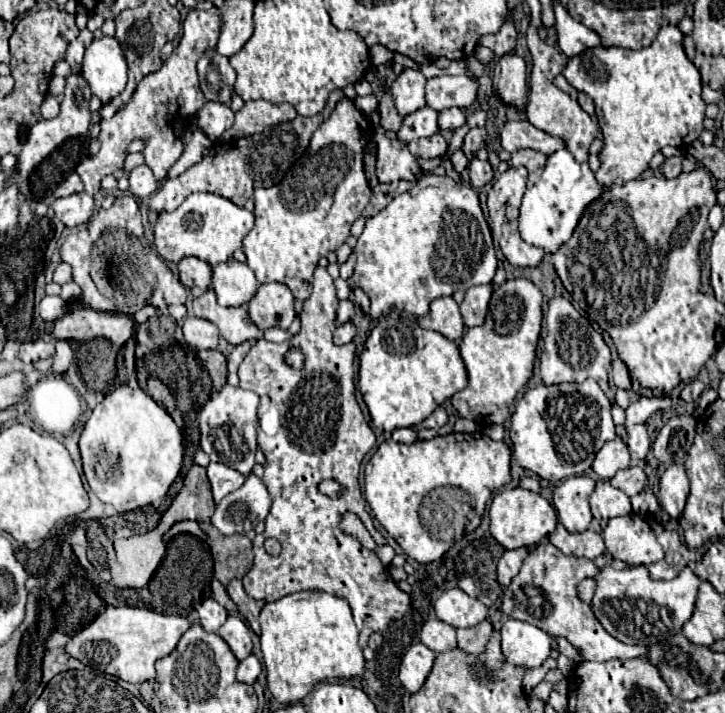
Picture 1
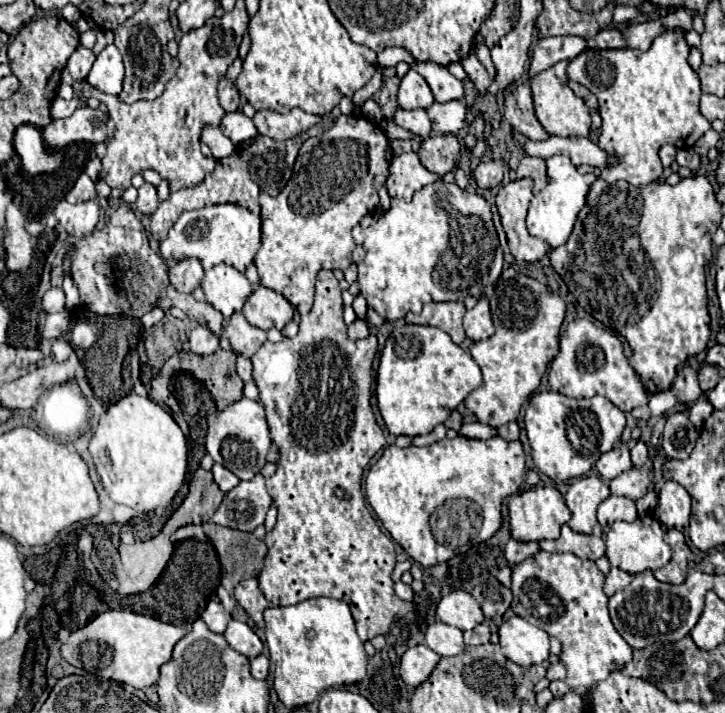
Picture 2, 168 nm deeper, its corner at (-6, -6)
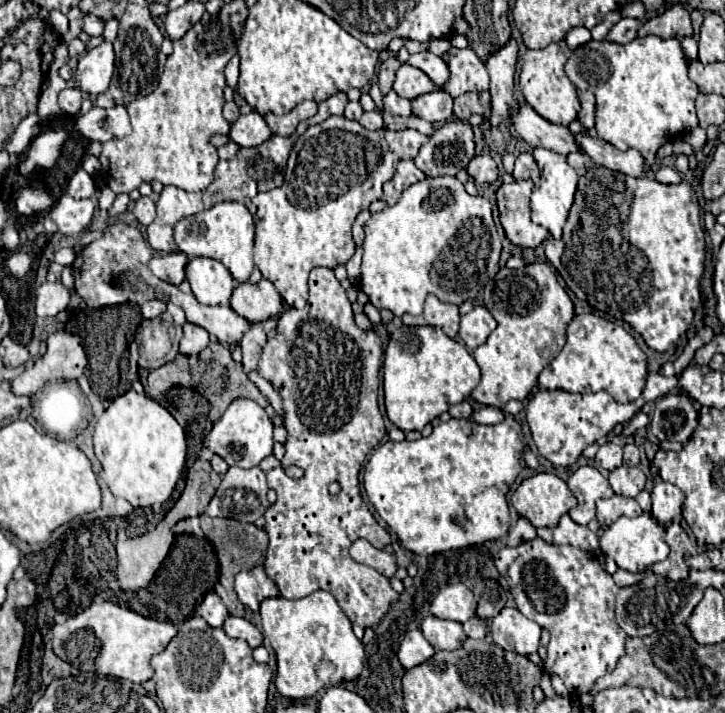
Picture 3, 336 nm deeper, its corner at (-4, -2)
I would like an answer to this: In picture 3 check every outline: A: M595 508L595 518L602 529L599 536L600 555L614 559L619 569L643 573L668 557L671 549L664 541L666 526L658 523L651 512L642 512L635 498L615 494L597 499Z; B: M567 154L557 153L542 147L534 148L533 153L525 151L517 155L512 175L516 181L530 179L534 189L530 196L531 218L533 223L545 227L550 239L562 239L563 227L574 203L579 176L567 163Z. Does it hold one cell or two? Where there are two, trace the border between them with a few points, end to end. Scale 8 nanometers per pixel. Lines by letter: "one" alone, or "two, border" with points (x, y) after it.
A: two, border (641, 511), (635, 516), (620, 516), (602, 529)
B: two, border (533, 153), (533, 158), (540, 171), (539, 184), (534, 187)

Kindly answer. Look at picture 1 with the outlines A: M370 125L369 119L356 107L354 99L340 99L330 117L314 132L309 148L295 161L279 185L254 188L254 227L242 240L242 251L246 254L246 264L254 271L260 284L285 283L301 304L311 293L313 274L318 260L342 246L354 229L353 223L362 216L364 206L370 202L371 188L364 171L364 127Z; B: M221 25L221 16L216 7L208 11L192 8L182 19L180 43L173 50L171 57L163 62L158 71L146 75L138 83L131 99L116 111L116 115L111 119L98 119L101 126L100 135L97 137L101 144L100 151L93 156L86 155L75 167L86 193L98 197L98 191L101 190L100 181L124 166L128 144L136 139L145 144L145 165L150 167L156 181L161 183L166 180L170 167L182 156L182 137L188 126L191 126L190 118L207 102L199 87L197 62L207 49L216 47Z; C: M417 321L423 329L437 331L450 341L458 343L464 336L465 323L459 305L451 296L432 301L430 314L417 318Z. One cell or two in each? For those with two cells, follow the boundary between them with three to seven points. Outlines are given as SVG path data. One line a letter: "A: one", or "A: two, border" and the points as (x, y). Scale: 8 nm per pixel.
A: one
B: one
C: one

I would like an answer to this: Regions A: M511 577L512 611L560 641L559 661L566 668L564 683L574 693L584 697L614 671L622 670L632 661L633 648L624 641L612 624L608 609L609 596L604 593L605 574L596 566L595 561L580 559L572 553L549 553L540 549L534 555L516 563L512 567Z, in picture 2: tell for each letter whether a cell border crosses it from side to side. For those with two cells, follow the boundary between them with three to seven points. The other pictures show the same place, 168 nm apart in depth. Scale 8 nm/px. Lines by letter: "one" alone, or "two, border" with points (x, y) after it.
A: one

